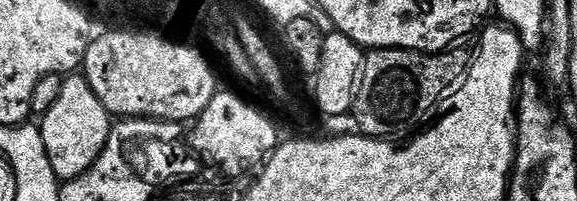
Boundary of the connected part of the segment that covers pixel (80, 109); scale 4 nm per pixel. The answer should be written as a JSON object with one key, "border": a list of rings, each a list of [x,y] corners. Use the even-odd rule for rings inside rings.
{"border":[[[69,75],[61,82],[59,99],[40,118],[39,128],[43,135],[43,147],[47,147],[47,159],[51,159],[51,171],[55,171],[58,182],[74,181],[99,159],[109,141],[111,118],[99,103],[95,91],[87,83],[84,75]]]}

